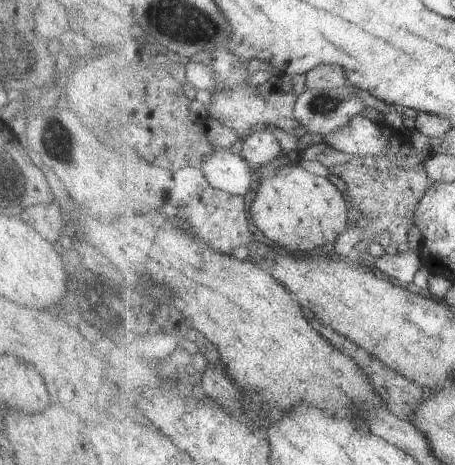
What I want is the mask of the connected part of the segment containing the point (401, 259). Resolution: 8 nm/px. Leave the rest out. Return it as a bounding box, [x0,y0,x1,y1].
[375,251,424,284]

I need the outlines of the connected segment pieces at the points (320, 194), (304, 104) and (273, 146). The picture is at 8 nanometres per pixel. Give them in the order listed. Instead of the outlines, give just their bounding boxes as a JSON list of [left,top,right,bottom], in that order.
[[249,165,351,254],[296,82,367,137],[240,130,283,170]]

